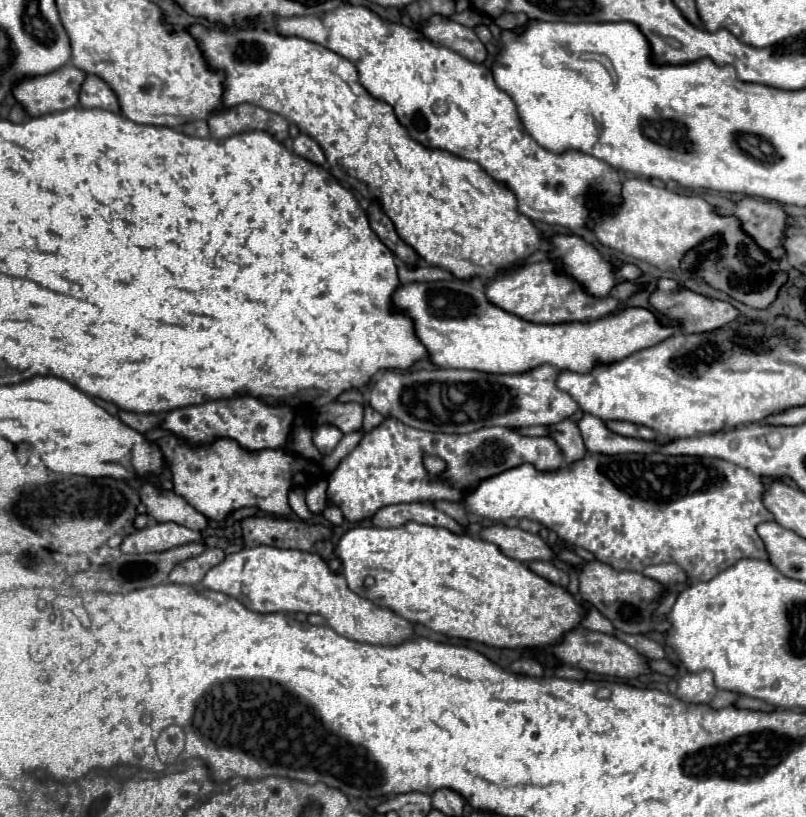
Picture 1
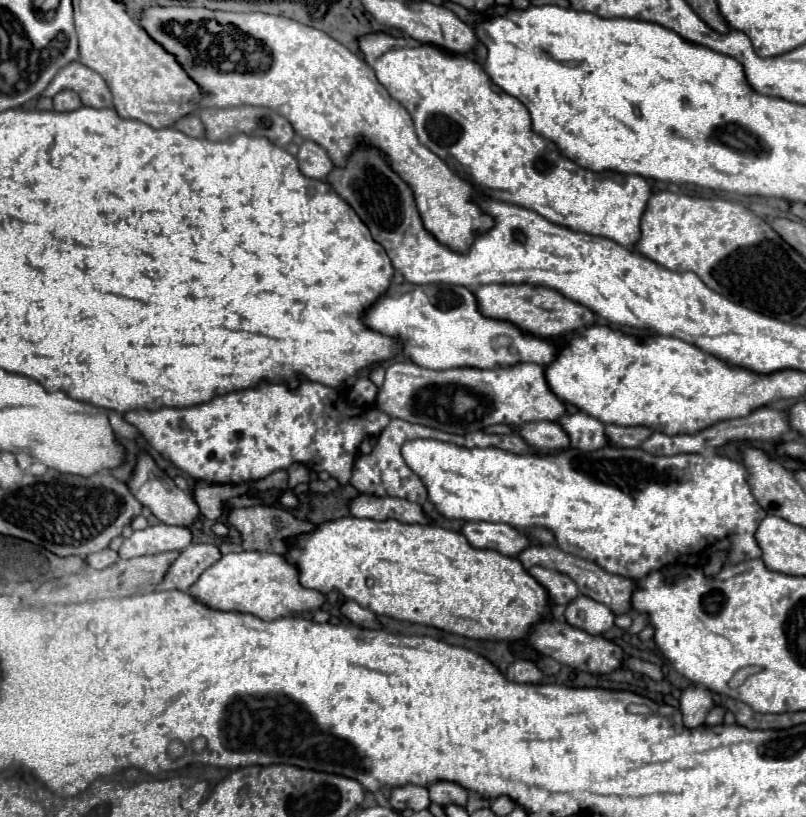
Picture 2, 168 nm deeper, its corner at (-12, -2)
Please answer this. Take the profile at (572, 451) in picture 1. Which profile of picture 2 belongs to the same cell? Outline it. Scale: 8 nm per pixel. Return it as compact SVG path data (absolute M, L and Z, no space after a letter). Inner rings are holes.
M534 422L534 424L522 424L522 426L512 426L512 430L532 448L544 450L544 452L554 452L570 446L570 440L566 432L554 424L554 422Z

